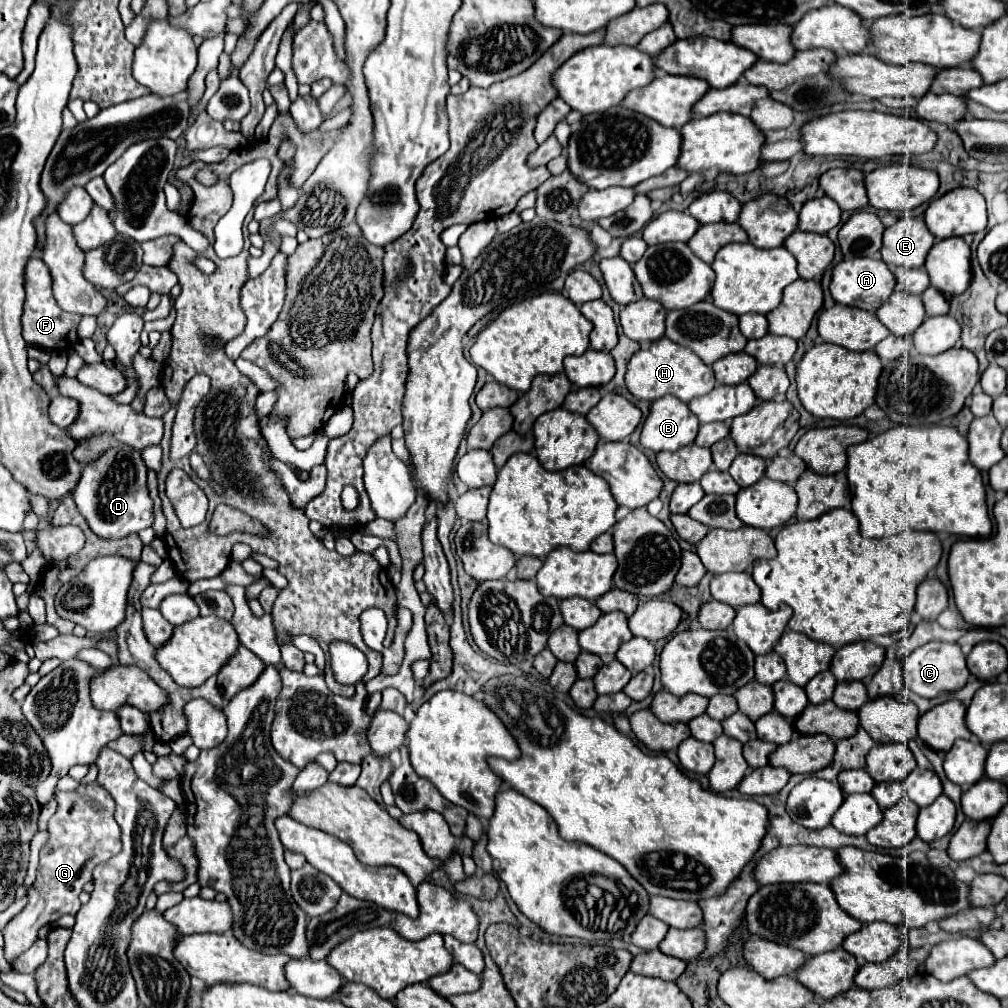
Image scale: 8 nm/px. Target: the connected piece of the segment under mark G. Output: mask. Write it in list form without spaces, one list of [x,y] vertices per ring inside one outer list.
[[[91,783],[71,793],[57,793],[55,797],[59,809],[49,819],[51,837],[47,845],[41,849],[37,879],[33,887],[27,891],[29,903],[3,929],[3,937],[5,937],[3,953],[11,967],[13,967],[13,959],[17,959],[37,939],[37,931],[43,925],[53,923],[61,915],[67,913],[75,915],[79,911],[81,907],[79,893],[83,891],[83,885],[91,881],[91,873],[95,865],[109,861],[113,855],[121,851],[121,829],[113,819],[115,803],[103,787]]]

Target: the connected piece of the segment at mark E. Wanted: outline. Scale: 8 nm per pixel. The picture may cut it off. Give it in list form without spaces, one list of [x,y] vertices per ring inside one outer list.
[[[903,215],[883,233],[881,259],[891,267],[923,267],[935,237],[919,217]]]

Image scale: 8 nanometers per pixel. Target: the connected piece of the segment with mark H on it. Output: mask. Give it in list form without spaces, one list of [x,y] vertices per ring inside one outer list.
[[[667,337],[653,341],[647,349],[639,349],[627,363],[625,385],[629,393],[639,401],[657,401],[663,395],[673,395],[683,403],[709,393],[715,387],[715,375],[709,365],[705,365],[693,351],[681,347]]]

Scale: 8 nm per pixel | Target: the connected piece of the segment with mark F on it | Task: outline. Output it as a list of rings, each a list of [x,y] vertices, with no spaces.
[[[31,257],[27,267],[25,267],[25,309],[21,317],[21,327],[23,327],[23,339],[27,345],[35,345],[47,351],[63,351],[71,349],[77,343],[77,325],[81,321],[81,315],[77,313],[65,313],[57,307],[57,301],[53,299],[53,289],[51,289],[51,275],[45,263],[39,257]]]

